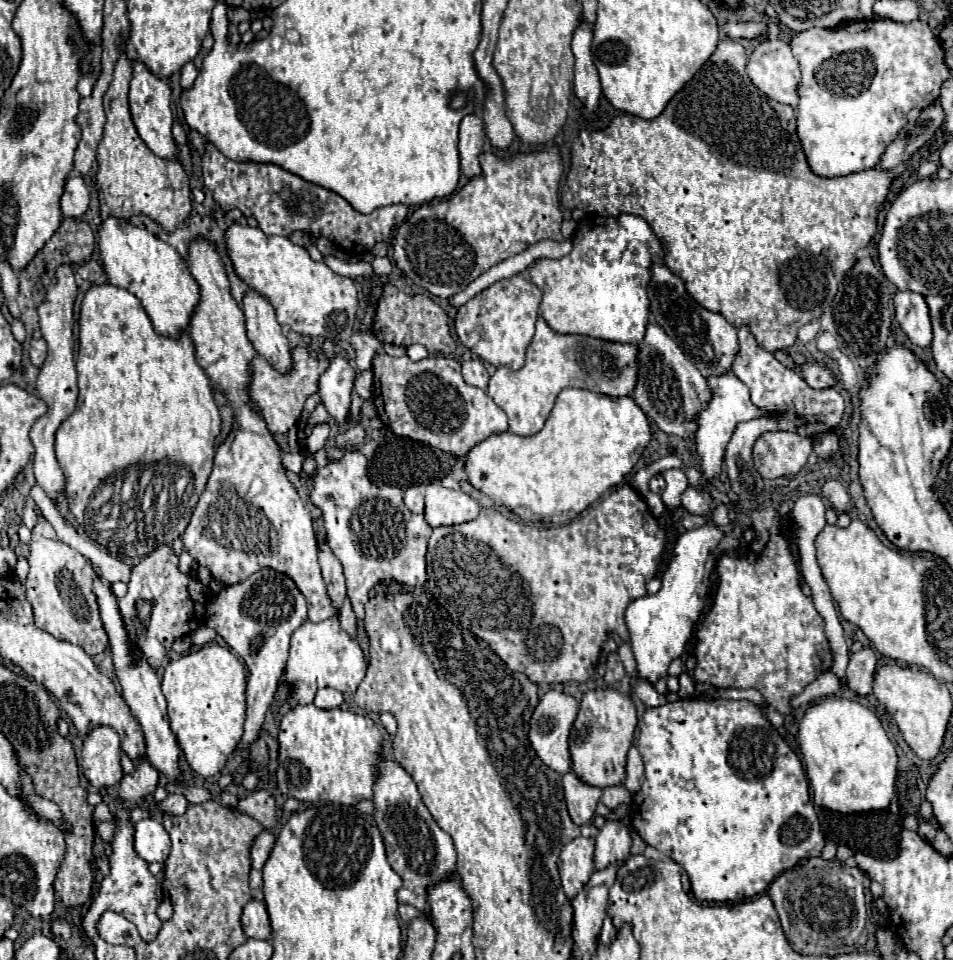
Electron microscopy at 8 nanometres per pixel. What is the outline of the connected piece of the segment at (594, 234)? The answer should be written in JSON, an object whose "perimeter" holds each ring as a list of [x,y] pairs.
{"perimeter":[[[586,214],[572,236],[572,252],[560,260],[536,260],[530,268],[530,280],[540,288],[542,302],[540,314],[546,318],[550,328],[562,334],[586,334],[610,342],[640,342],[646,332],[650,300],[650,268],[656,262],[664,264],[664,250],[660,240],[654,236],[650,226],[634,214],[602,218],[596,214]]]}

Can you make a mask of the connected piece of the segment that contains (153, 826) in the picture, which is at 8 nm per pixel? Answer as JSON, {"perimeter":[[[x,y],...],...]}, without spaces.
{"perimeter":[[[146,818],[136,824],[134,848],[140,858],[150,862],[164,862],[170,854],[170,836],[162,822],[156,818]]]}

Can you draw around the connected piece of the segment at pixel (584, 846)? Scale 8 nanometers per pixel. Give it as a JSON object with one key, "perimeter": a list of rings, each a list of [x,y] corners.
{"perimeter":[[[578,836],[568,842],[562,848],[558,868],[564,894],[568,900],[572,900],[594,872],[594,840]]]}

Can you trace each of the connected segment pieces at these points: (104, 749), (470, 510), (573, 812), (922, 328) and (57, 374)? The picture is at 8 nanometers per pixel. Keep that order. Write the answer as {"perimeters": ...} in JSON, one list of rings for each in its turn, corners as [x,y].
{"perimeters":[[[[92,728],[82,748],[82,772],[94,788],[110,788],[124,776],[120,768],[120,738],[112,728]]],[[[440,484],[426,486],[424,518],[432,528],[474,520],[478,512],[480,504],[462,490],[450,490]]],[[[572,772],[564,774],[562,782],[564,782],[564,796],[566,796],[566,806],[568,806],[572,822],[576,826],[586,826],[594,818],[594,810],[602,796],[602,790],[584,784]]],[[[896,292],[894,296],[894,308],[896,308],[896,320],[900,328],[904,330],[906,338],[916,346],[930,346],[932,342],[932,324],[928,316],[928,304],[924,296],[916,292]]],[[[62,264],[56,270],[56,278],[52,282],[52,288],[48,288],[48,296],[44,300],[44,304],[38,308],[38,316],[40,316],[40,330],[42,336],[48,344],[48,356],[46,362],[38,374],[38,382],[36,382],[36,390],[40,394],[40,398],[48,404],[48,412],[36,420],[36,424],[32,426],[30,438],[34,442],[34,476],[36,482],[46,490],[46,494],[54,500],[56,492],[64,490],[64,474],[58,466],[58,460],[54,456],[54,434],[58,430],[58,426],[76,410],[76,400],[78,400],[78,386],[76,386],[76,366],[74,366],[74,336],[72,336],[72,326],[74,326],[74,300],[76,300],[78,288],[74,282],[74,272],[70,266]]]]}

